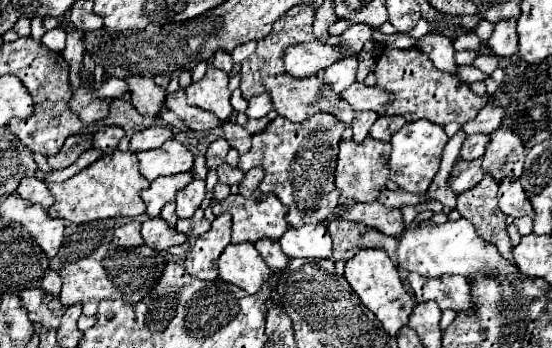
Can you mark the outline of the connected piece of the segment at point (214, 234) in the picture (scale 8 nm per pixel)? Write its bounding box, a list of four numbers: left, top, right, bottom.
[184,212,232,280]

